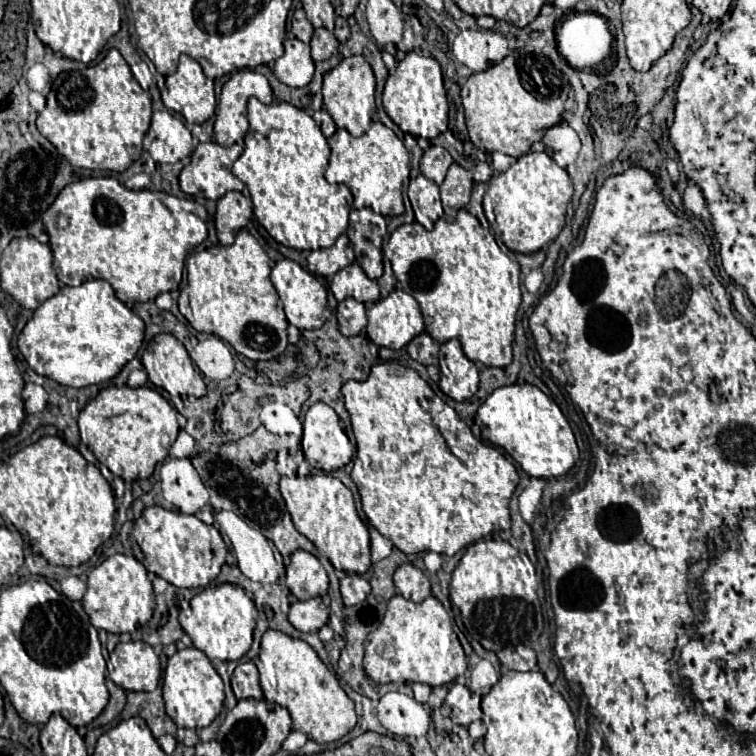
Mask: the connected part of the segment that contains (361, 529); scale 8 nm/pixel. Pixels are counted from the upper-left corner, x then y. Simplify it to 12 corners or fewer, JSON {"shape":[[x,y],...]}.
{"shape":[[326,473],[282,477],[294,527],[334,569],[370,569],[352,491]]}

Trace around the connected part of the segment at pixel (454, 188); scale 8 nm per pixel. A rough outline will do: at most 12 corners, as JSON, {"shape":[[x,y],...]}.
{"shape":[[487,162],[454,163],[440,185],[444,217],[452,223],[474,184],[489,181]]}

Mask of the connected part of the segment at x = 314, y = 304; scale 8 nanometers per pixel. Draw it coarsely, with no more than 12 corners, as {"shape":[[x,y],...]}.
{"shape":[[282,259],[270,279],[288,323],[324,325],[326,289],[296,261]]}

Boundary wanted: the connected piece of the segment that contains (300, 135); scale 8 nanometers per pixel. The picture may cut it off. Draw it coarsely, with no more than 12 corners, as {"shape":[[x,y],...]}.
{"shape":[[248,101],[232,173],[286,247],[332,247],[353,195],[306,111]]}

